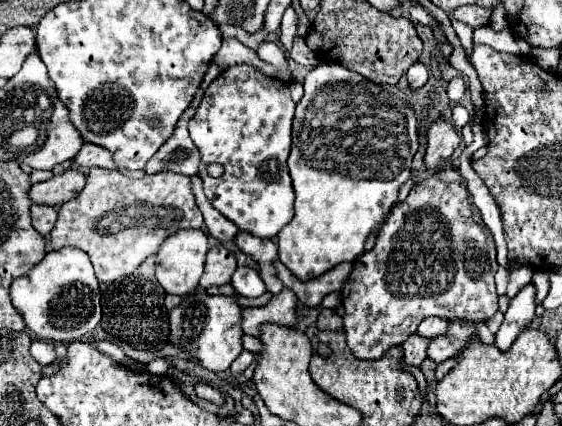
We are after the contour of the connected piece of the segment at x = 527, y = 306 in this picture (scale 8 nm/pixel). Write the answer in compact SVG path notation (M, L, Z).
M527 284L523 286L523 290L519 290L515 298L511 298L509 310L505 312L505 320L499 332L495 334L495 344L499 350L509 350L519 332L525 330L535 318L535 308L537 308L535 294L537 294L535 284Z

